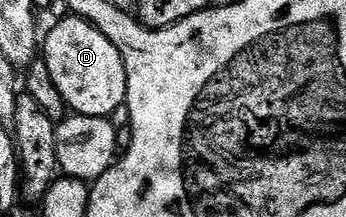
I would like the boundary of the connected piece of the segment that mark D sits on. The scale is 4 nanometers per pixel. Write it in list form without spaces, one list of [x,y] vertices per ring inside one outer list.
[[[65,16],[58,26],[49,30],[49,35],[43,38],[43,65],[45,71],[51,76],[55,88],[59,88],[59,96],[63,96],[66,107],[74,114],[95,116],[96,118],[109,118],[117,109],[125,106],[125,93],[127,92],[127,72],[121,59],[119,48],[105,35],[100,26],[93,26],[76,16]]]

